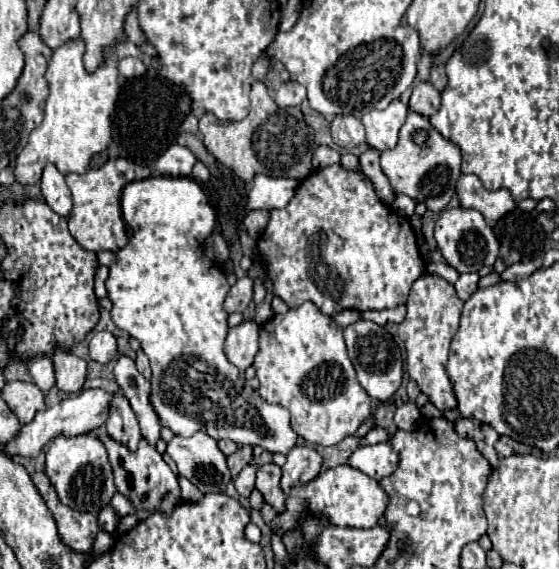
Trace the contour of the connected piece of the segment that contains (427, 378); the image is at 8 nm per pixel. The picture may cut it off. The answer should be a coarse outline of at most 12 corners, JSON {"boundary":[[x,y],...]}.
{"boundary":[[441,276],[411,286],[399,336],[407,372],[439,410],[457,406],[445,362],[463,302]]}

